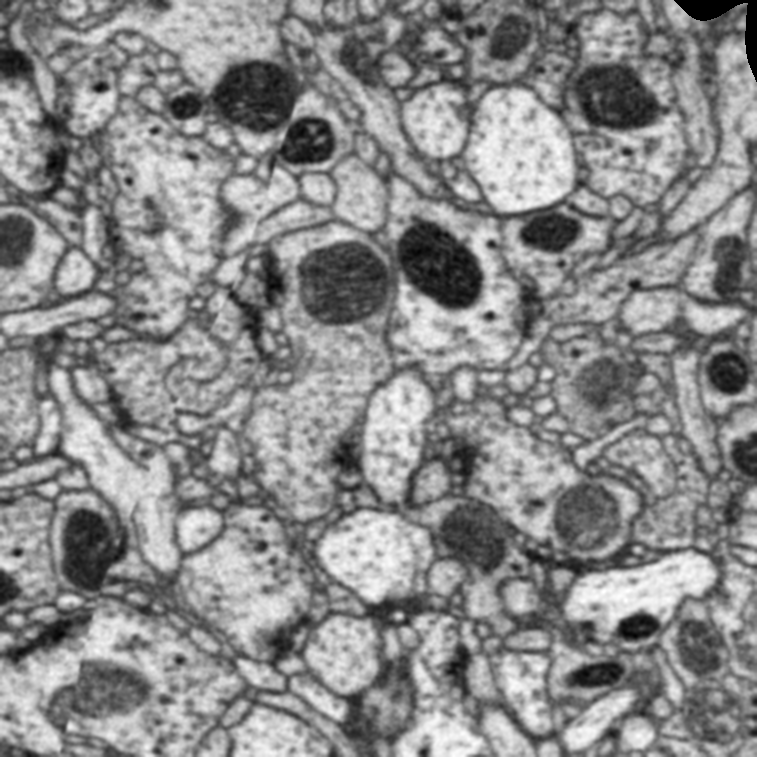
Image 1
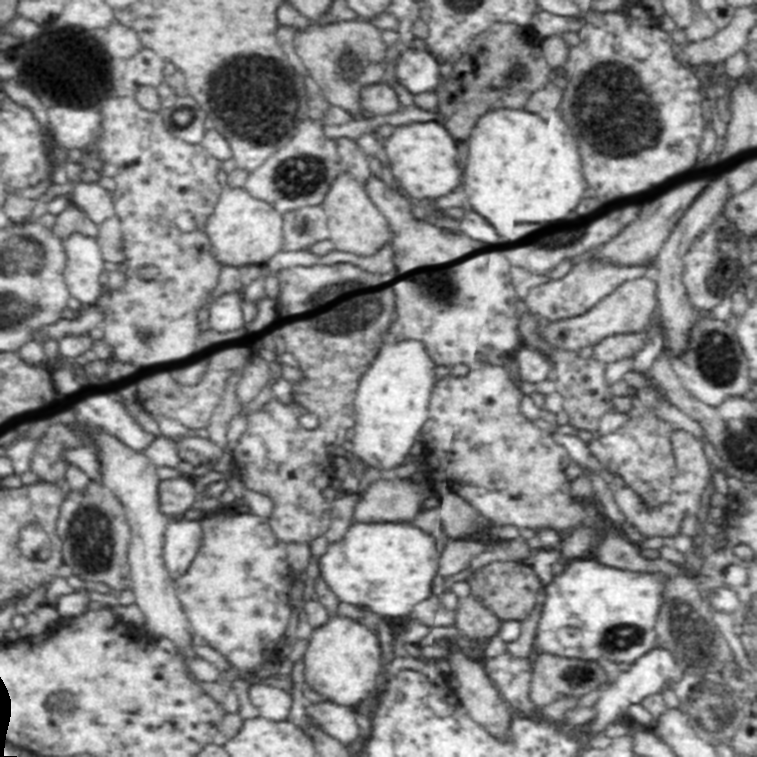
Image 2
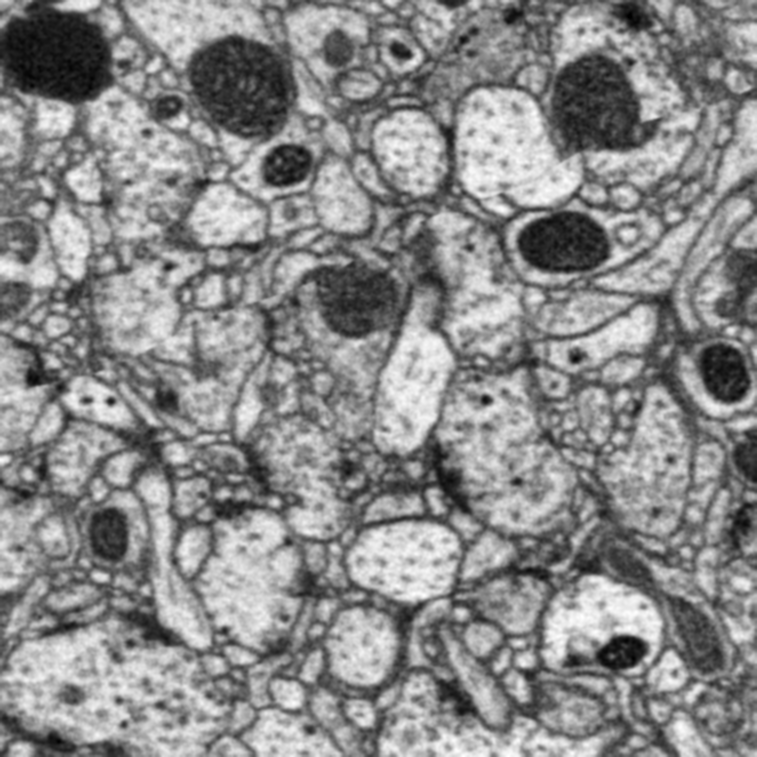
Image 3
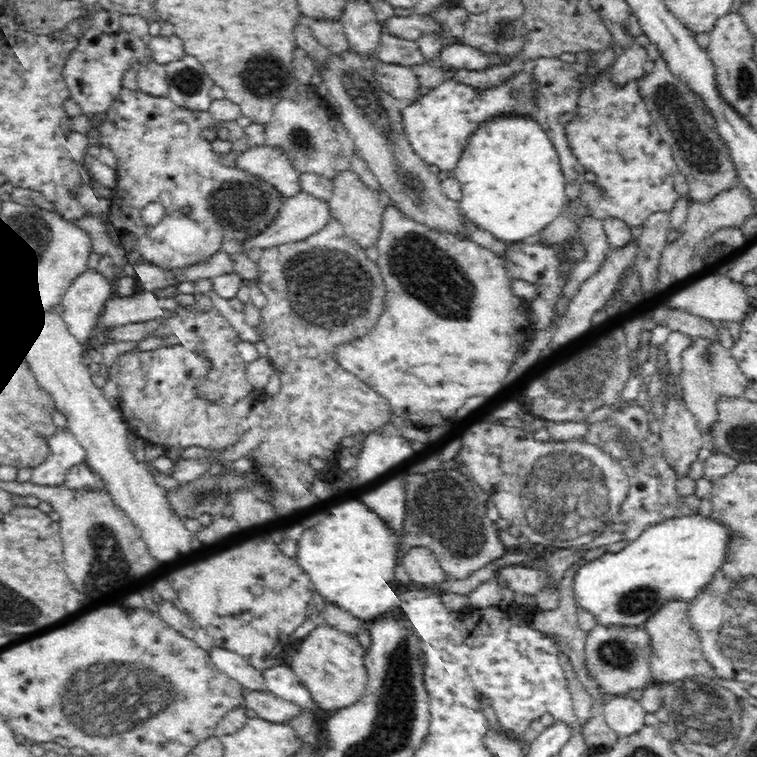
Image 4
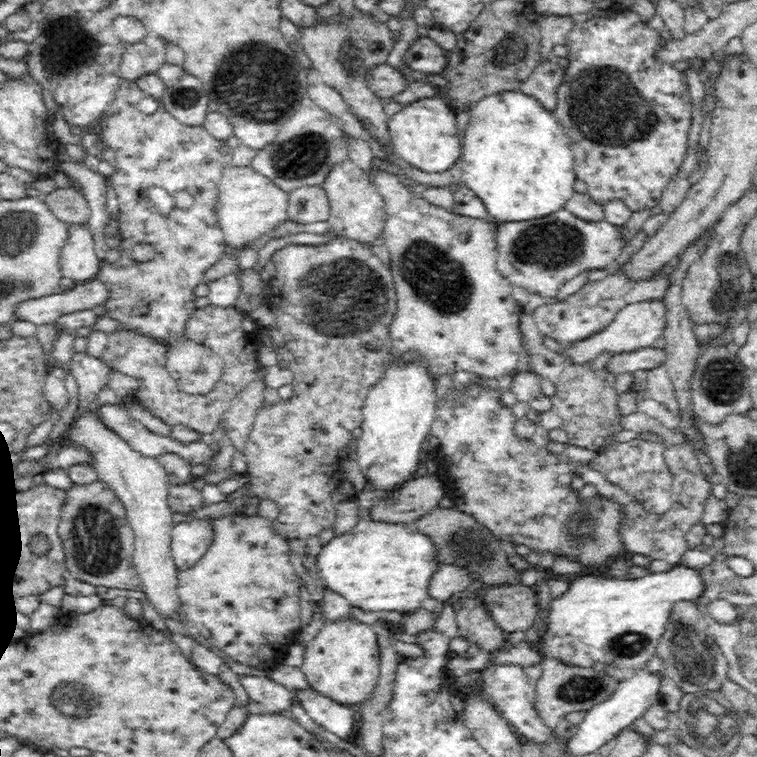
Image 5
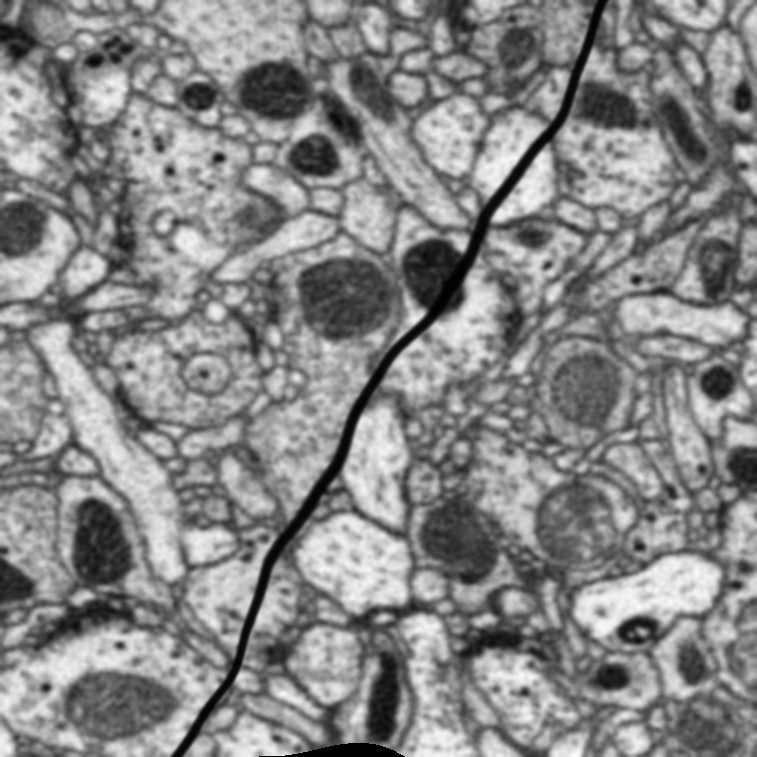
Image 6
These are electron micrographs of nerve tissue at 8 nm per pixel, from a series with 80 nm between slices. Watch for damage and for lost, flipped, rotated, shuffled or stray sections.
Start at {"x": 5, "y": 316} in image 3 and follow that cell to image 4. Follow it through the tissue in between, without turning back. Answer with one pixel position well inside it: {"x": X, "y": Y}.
{"x": 41, "y": 253}

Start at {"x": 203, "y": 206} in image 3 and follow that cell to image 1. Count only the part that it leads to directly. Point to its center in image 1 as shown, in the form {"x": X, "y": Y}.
{"x": 253, "y": 211}

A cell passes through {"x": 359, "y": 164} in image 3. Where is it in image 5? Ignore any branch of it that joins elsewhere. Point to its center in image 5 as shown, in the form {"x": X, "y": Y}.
{"x": 454, "y": 306}

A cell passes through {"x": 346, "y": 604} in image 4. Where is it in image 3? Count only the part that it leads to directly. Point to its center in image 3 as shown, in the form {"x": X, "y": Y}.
{"x": 409, "y": 561}

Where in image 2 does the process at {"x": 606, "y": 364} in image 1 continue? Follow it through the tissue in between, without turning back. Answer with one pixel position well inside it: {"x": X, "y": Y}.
{"x": 582, "y": 383}

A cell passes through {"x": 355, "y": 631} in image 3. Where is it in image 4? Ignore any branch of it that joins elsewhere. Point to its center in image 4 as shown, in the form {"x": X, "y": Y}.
{"x": 332, "y": 664}

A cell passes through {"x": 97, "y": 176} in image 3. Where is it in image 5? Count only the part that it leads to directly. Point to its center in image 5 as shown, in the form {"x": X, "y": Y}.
{"x": 95, "y": 187}

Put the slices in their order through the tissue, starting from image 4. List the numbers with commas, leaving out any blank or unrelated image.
4, 6, 1, 5, 2, 3

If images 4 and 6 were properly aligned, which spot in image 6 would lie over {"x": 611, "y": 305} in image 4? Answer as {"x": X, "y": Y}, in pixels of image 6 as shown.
{"x": 599, "y": 292}

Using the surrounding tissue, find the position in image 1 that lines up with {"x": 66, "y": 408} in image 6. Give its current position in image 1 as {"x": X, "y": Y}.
{"x": 55, "y": 416}

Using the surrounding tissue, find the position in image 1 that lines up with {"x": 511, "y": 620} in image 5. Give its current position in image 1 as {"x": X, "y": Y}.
{"x": 515, "y": 608}

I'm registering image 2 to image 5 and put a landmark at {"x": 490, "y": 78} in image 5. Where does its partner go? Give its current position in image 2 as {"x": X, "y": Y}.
{"x": 493, "y": 100}

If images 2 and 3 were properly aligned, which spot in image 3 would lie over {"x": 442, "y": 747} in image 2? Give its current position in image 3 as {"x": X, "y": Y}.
{"x": 451, "y": 756}

